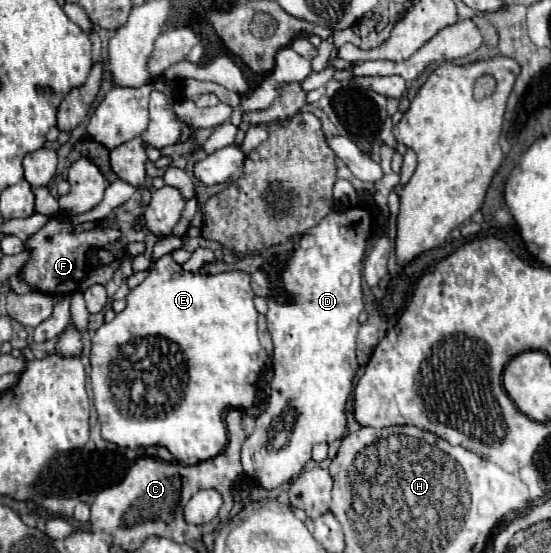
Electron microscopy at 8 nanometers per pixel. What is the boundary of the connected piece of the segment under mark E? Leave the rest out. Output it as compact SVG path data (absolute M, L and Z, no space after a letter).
M170 255L152 263L150 275L126 295L126 309L92 337L90 379L102 439L130 449L164 445L184 465L218 455L228 441L224 411L230 407L252 407L256 381L266 363L266 353L256 333L258 311L252 299L250 275L244 271L218 275L186 273Z

